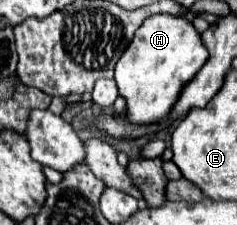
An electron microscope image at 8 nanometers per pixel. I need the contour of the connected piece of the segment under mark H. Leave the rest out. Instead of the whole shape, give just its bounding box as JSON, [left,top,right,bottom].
[115,16,209,124]

